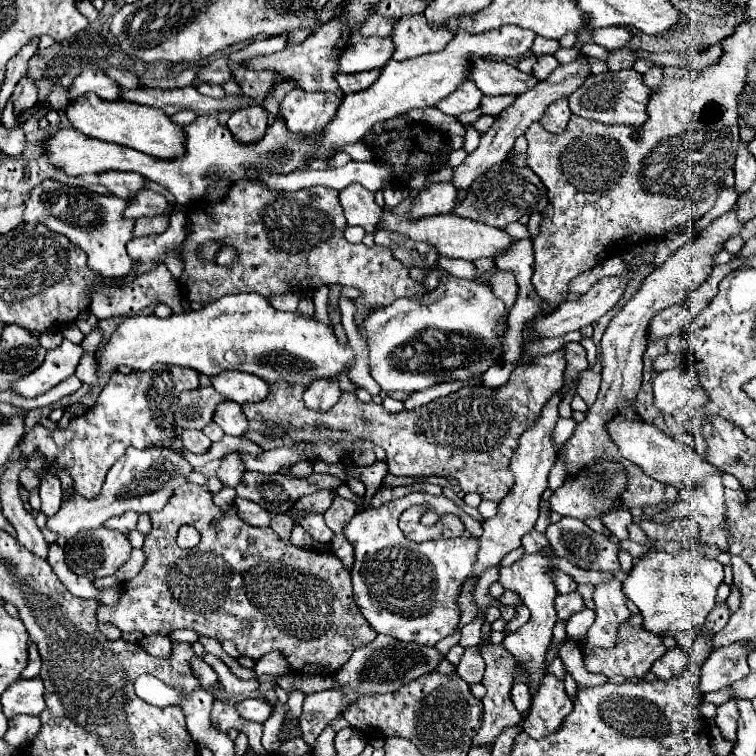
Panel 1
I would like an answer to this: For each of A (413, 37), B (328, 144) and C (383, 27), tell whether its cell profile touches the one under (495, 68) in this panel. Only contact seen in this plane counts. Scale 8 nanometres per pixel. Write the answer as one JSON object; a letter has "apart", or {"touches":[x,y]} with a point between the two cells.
{"A":"apart","B":{"touches":[482,58]},"C":"apart"}

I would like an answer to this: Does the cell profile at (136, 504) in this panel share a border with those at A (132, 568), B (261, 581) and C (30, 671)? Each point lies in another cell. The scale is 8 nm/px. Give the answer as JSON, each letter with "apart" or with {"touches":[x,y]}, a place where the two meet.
{"A":"apart","B":{"touches":[168,499]},"C":"apart"}

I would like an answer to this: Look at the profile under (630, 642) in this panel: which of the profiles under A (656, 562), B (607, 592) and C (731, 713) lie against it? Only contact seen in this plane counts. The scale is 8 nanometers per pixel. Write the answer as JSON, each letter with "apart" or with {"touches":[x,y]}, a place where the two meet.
{"A":{"touches":[644,627]},"B":{"touches":[613,644]},"C":"apart"}

